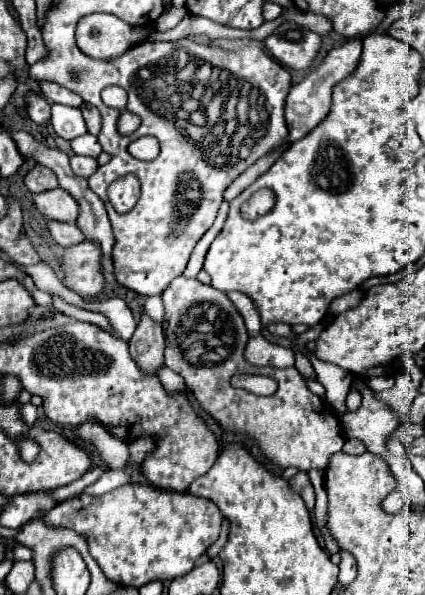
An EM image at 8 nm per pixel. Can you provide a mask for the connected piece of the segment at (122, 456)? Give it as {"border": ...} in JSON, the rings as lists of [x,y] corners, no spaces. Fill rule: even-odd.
{"border":[[[82,424],[76,434],[84,440],[92,440],[94,446],[100,450],[104,462],[110,468],[118,468],[126,464],[128,458],[128,444],[116,436],[112,436],[104,426],[100,424]]]}

